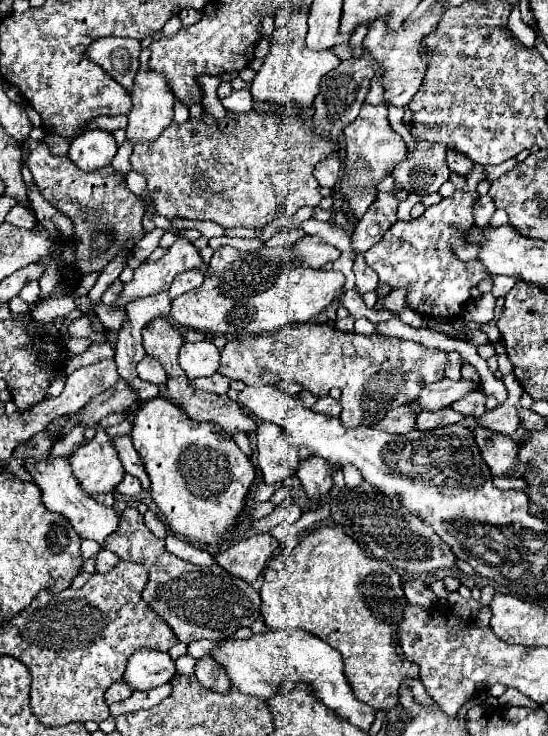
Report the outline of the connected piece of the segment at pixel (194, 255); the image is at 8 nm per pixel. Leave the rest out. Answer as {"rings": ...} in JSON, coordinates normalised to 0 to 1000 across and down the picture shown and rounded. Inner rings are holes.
{"rings":[[[323,325],[290,355],[265,355],[257,363],[246,365],[243,379],[224,387],[217,406],[206,412],[206,417],[228,420],[239,409],[254,404],[272,404],[305,395],[319,374],[359,363],[367,363],[367,368],[378,365],[363,341],[352,336],[349,327]]]}

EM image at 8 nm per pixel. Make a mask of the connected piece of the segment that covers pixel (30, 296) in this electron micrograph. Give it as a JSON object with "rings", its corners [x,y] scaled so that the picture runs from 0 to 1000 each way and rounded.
{"rings":[[[64,380],[51,383],[33,402],[53,414],[69,409],[73,405],[71,383]]]}

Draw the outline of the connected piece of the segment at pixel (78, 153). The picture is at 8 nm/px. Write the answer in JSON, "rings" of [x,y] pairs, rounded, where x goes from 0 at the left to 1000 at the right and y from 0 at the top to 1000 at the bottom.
{"rings":[[[155,178],[141,189],[133,189],[126,213],[151,232],[173,232],[203,224],[214,208],[214,194],[199,178]]]}

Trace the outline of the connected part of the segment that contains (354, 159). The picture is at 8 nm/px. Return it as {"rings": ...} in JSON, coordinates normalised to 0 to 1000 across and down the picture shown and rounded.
{"rings":[[[662,143],[659,154],[644,167],[637,167],[626,175],[630,183],[630,227],[622,240],[622,262],[630,273],[637,276],[637,289],[648,298],[659,298],[670,281],[684,273],[688,265],[688,243],[699,243],[703,238],[714,238],[717,227],[739,216],[739,192],[714,175],[706,162],[706,145],[695,143]]]}

